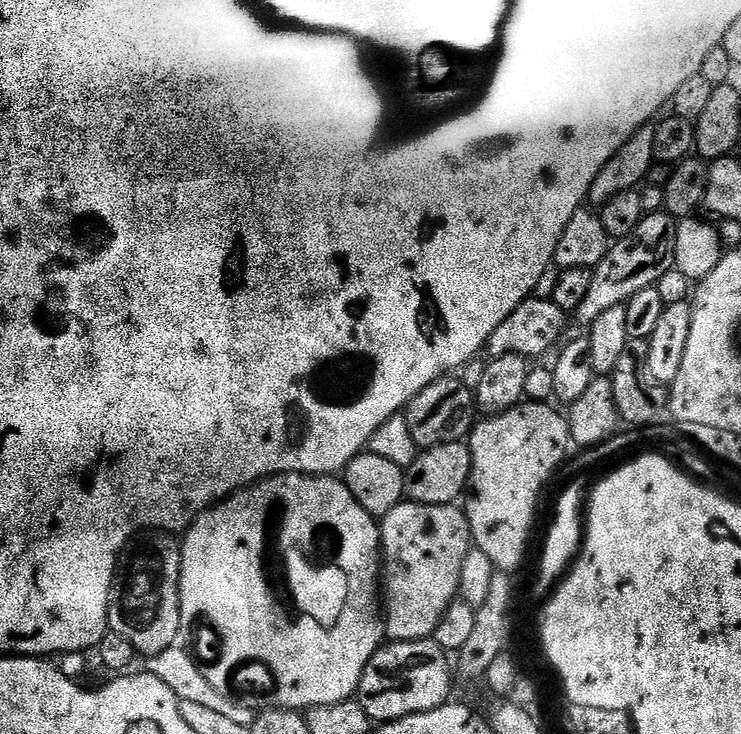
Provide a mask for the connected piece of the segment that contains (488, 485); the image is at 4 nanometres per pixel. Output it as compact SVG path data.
M521 402L500 415L489 415L481 419L470 433L472 450L472 478L470 495L467 497L466 515L472 531L475 547L490 558L490 562L502 572L515 573L515 568L524 560L528 548L528 535L532 532L532 519L536 516L536 499L552 471L564 460L570 449L568 421L544 402Z

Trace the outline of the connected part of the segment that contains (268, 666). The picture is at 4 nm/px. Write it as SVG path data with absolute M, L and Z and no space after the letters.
M303 474L270 476L241 488L211 508L205 508L187 528L188 533L184 540L182 536L180 544L180 634L198 670L210 686L214 686L226 698L255 710L307 710L353 699L357 695L366 666L385 643L386 624L382 619L382 604L378 599L378 585L382 580L380 524L377 517L369 514L356 501L354 494L350 494L343 479Z

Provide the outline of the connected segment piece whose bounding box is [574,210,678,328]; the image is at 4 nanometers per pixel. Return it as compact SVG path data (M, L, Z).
M667 212L647 213L641 220L638 227L623 239L615 241L604 256L602 262L595 269L590 282L589 293L586 294L586 300L582 302L574 314L574 320L582 325L582 328L591 327L599 315L613 309L614 306L626 304L628 300L639 290L655 287L656 283L661 280L663 274L666 274L675 267L674 242L677 241L677 219Z

